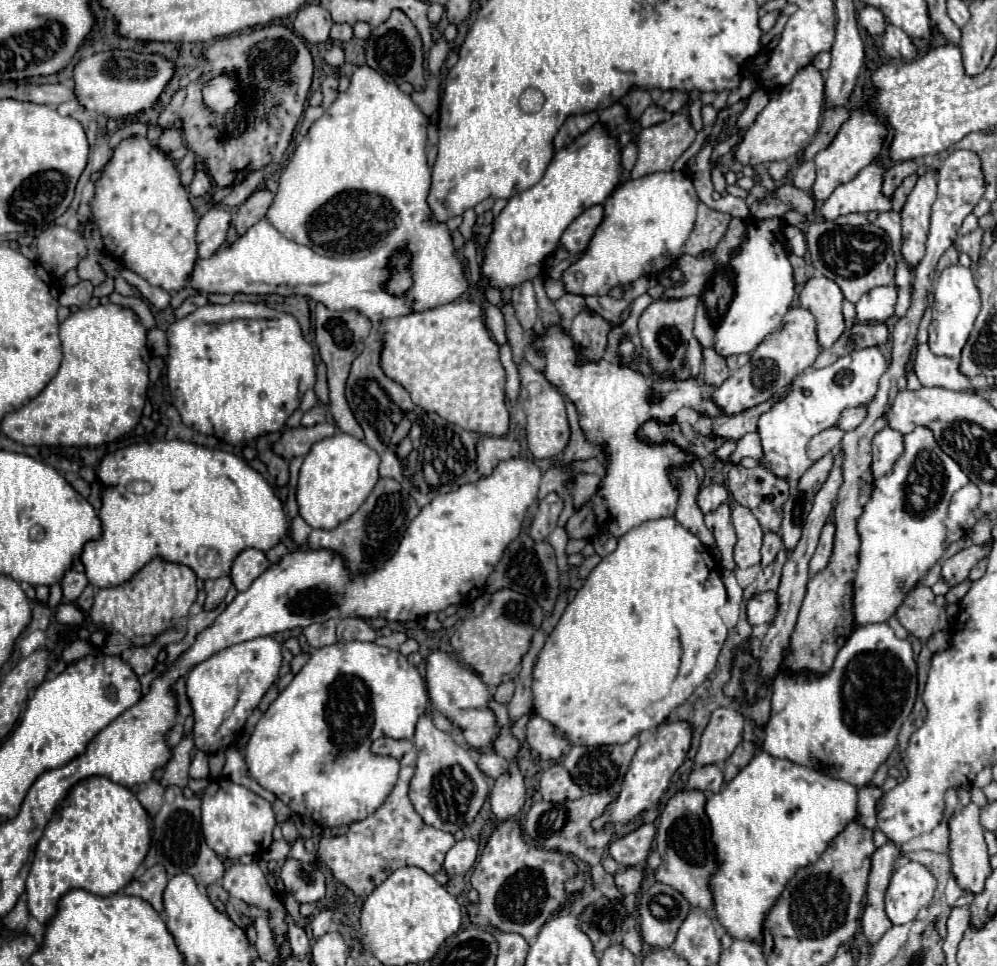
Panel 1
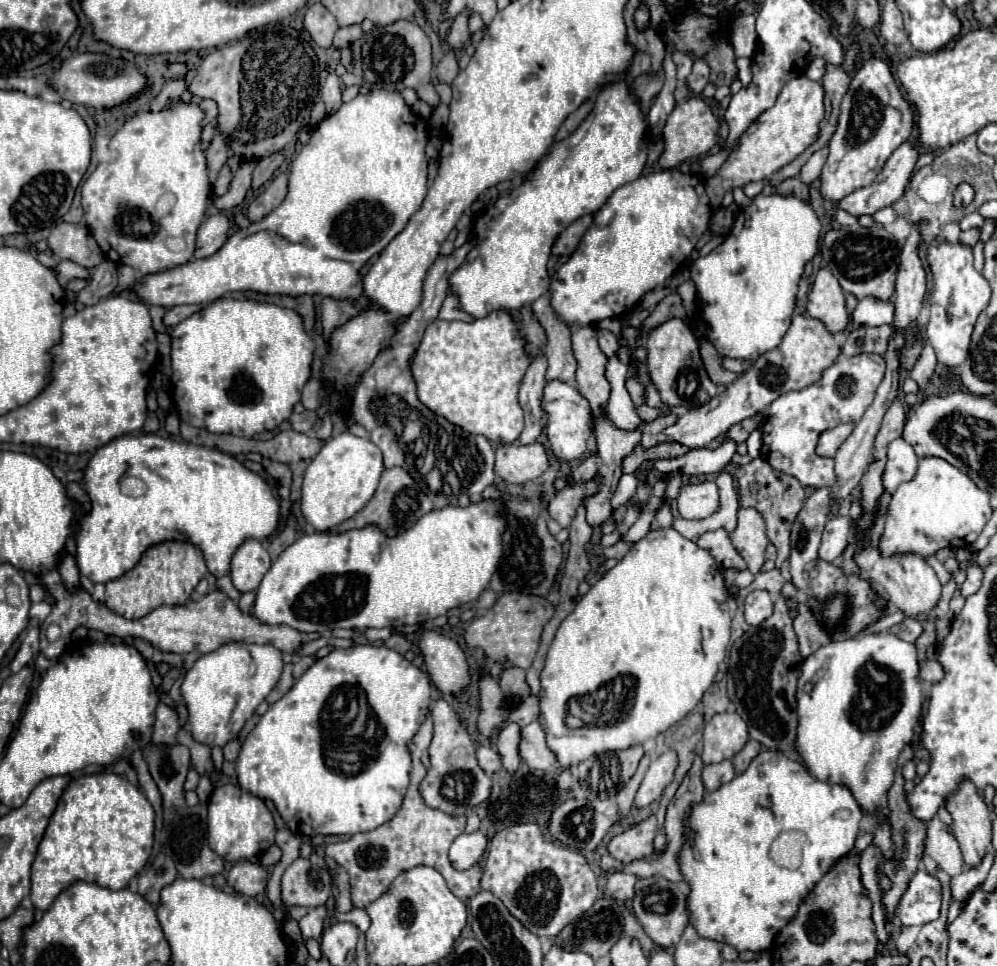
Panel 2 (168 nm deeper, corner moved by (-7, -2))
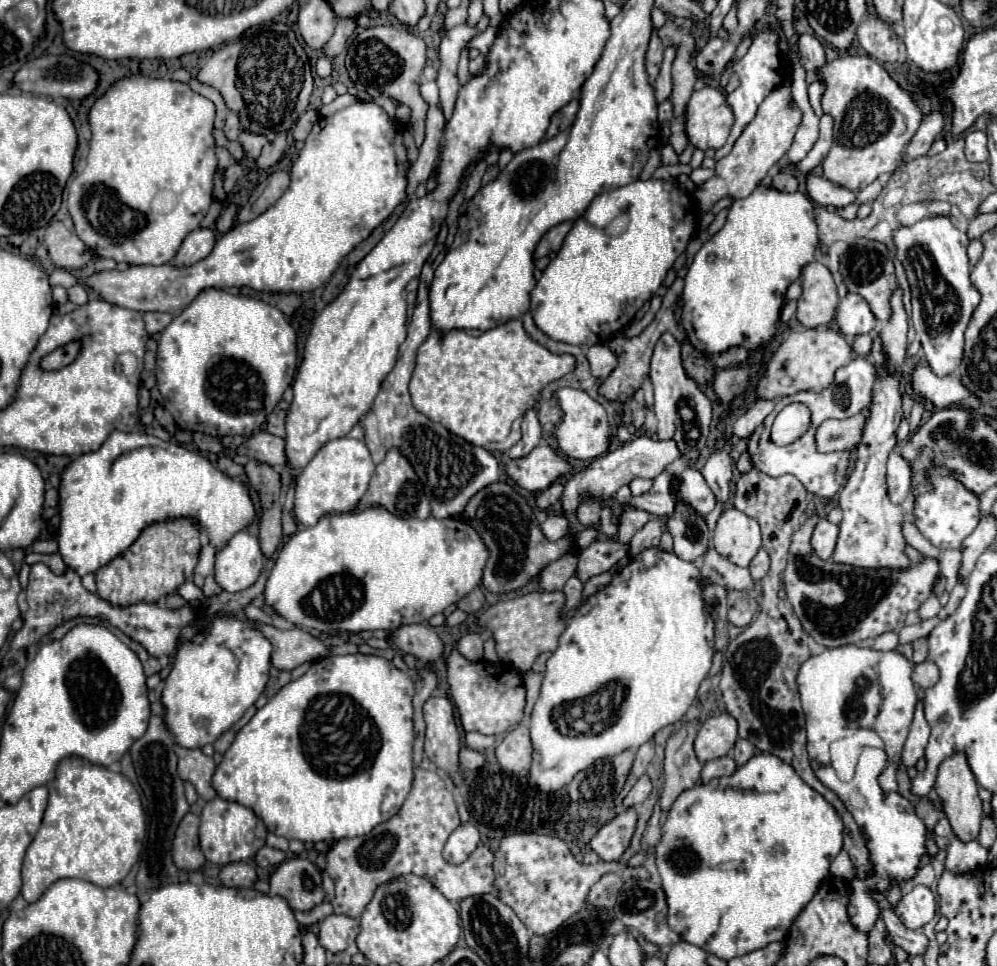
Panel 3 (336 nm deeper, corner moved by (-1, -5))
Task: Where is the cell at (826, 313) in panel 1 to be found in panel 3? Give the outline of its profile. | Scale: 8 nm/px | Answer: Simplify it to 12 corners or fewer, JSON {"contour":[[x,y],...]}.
{"contour":[[803,267],[797,319],[805,327],[829,325],[839,297],[831,271]]}

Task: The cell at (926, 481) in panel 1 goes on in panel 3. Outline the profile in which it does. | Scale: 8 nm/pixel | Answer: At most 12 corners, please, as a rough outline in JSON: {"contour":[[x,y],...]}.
{"contour":[[929,473],[913,523],[941,551],[961,549],[981,521],[979,497]]}

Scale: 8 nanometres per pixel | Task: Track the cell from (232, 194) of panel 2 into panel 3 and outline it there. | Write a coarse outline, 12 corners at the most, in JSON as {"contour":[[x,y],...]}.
{"contour":[[239,135],[247,161],[255,161],[265,145],[265,137]]}

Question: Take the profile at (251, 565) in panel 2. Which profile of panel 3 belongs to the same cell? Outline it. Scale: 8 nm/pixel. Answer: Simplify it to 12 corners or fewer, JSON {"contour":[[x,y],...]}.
{"contour":[[239,531],[217,553],[215,581],[243,591],[259,579],[265,555]]}

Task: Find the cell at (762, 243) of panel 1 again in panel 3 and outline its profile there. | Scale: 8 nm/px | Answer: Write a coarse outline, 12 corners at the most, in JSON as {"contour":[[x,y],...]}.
{"contour":[[759,185],[685,276],[715,355],[777,341],[819,239],[805,193]]}

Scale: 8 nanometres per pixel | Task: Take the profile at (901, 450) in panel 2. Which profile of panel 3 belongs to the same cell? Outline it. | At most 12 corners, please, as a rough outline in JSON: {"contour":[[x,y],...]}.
{"contour":[[889,453],[887,487],[903,503],[911,491],[911,465]]}

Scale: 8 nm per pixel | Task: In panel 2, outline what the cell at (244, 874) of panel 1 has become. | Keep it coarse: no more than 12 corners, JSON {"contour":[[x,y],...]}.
{"contour":[[237,862],[227,884],[245,896],[259,896],[267,872],[257,862]]}

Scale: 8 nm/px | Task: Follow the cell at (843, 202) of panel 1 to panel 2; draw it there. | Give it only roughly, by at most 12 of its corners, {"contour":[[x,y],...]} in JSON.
{"contour":[[901,144],[871,186],[837,206],[875,214],[903,196],[919,152]]}

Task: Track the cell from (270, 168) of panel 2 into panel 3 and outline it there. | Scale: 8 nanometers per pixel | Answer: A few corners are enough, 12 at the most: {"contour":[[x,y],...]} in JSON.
{"contour":[[285,133],[267,143],[257,159],[257,169],[273,167],[285,151]]}

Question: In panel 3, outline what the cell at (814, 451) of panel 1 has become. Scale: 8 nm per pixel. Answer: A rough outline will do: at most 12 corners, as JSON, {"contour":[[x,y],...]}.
{"contour":[[865,411],[829,419],[817,429],[819,453],[851,451],[861,439]]}

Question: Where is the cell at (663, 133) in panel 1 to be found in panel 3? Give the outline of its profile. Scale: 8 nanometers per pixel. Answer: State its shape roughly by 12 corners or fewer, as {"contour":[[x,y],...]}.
{"contour":[[703,87],[685,109],[685,135],[701,151],[723,147],[733,113]]}

